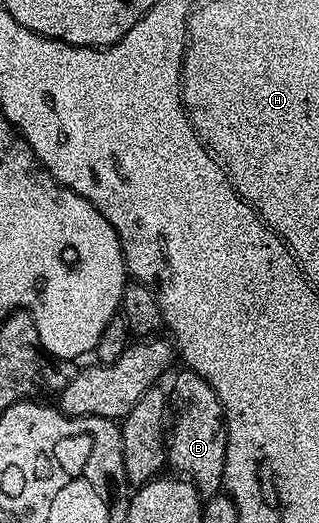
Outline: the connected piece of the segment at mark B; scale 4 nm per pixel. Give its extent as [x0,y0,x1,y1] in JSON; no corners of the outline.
[167,369,225,492]

